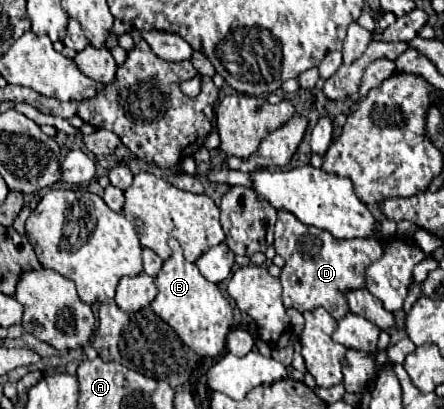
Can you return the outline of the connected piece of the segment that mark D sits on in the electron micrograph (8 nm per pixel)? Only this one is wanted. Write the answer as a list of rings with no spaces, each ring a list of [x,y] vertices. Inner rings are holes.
[[[277,211],[273,247],[285,259],[279,277],[283,285],[283,305],[299,313],[325,307],[337,321],[351,313],[347,293],[365,289],[367,267],[383,255],[383,243],[377,239],[335,239],[325,229],[303,225],[287,211]]]

